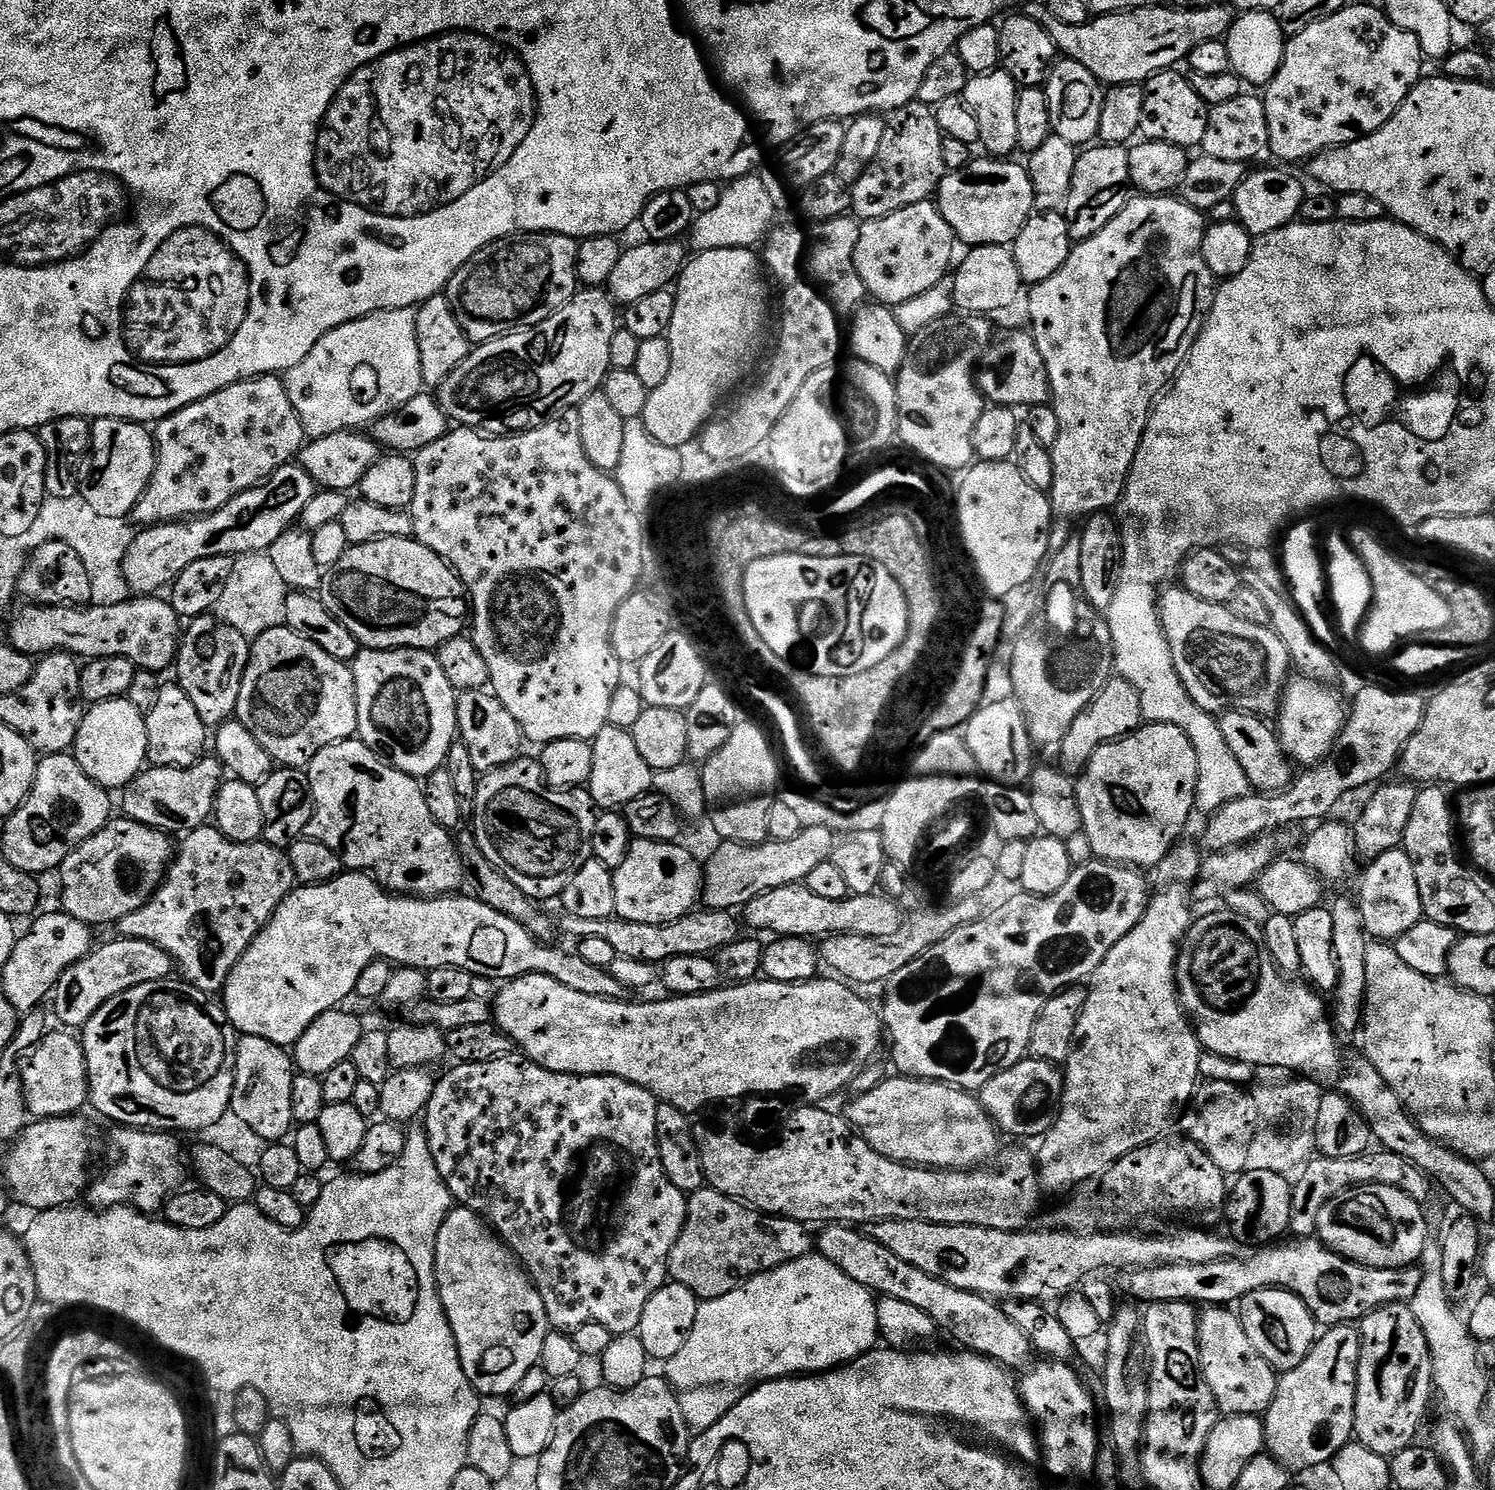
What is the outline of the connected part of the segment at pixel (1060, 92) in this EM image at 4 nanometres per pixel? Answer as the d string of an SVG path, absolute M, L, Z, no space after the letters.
M1067 58L1057 59L1043 90L1050 102L1050 126L1053 136L1077 146L1091 145L1099 137L1106 88L1098 78L1094 78L1094 74L1090 74L1090 70L1086 70L1086 66L1082 66L1082 62Z

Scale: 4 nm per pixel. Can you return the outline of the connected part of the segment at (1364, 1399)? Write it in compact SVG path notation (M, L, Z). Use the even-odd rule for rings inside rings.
M1387 1304L1359 1321L1360 1361L1356 1375L1356 1431L1355 1439L1362 1446L1374 1450L1374 1454L1382 1454L1389 1458L1400 1451L1413 1446L1417 1439L1416 1431L1428 1412L1428 1403L1434 1397L1432 1382L1432 1359L1430 1346L1426 1342L1426 1334L1422 1334L1422 1326L1418 1326L1418 1318L1414 1318L1408 1304Z

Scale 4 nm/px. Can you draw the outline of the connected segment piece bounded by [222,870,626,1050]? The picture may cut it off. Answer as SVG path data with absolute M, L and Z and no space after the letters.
M348 870L336 876L333 880L327 880L325 884L305 884L292 889L292 893L280 903L278 910L274 910L270 922L266 922L266 926L257 934L254 942L250 942L246 954L242 954L242 958L234 966L234 970L230 970L230 978L224 983L222 1007L225 1014L228 1015L229 1024L236 1029L240 1036L266 1038L270 1042L274 1042L278 1047L288 1050L295 1046L298 1038L302 1038L302 1034L306 1034L306 1026L310 1026L310 1022L314 1022L314 1018L326 1014L331 1008L340 1008L343 1005L343 1000L355 993L358 986L358 978L362 978L362 970L366 970L366 966L370 966L374 960L387 960L393 965L402 968L419 968L421 970L441 968L449 964L455 968L466 970L471 976L485 976L497 982L517 980L519 976L525 976L526 974L546 974L550 978L562 982L562 986L570 986L570 990L578 990L578 994L586 994L590 998L606 998L607 1000L625 999L626 989L622 986L622 982L618 982L618 978L612 976L611 971L598 966L590 966L590 962L586 962L586 958L573 953L571 956L564 948L552 947L556 946L534 939L530 934L530 930L526 930L526 926L514 922L514 918L510 918L506 914L498 914L498 910L486 906L481 900L475 900L473 896L453 894L450 896L417 898L414 896L389 894L371 876L362 872Z

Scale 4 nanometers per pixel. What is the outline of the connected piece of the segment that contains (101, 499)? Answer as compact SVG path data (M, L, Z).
M114 418L93 419L91 426L92 442L79 477L79 494L90 502L96 514L120 519L131 517L156 469L153 433L149 429L147 432L143 423Z

